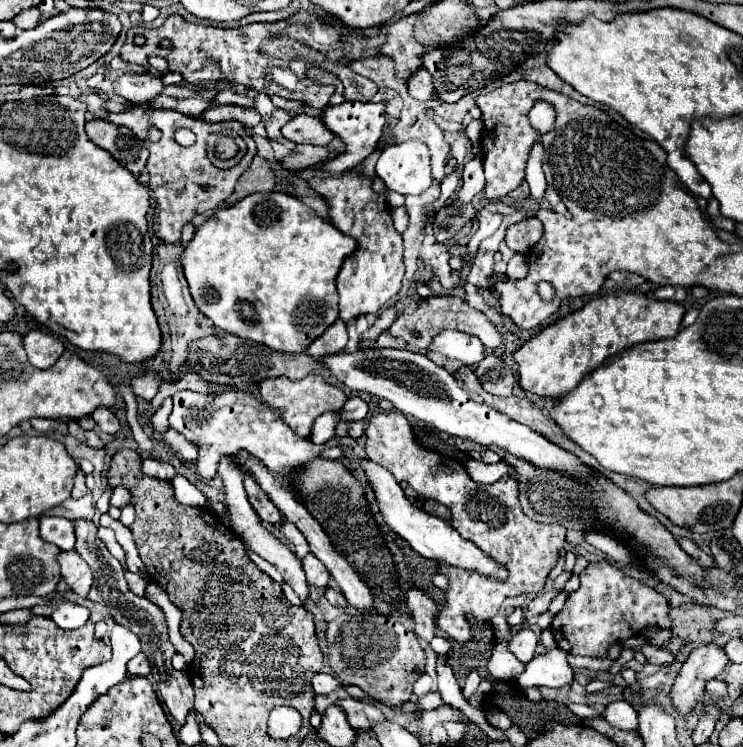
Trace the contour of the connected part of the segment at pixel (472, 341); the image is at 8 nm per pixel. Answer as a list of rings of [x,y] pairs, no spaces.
[[[443,330],[439,332],[427,350],[435,350],[447,358],[461,360],[465,366],[475,366],[485,358],[485,346],[481,346],[481,340],[477,336],[459,332],[459,330]]]

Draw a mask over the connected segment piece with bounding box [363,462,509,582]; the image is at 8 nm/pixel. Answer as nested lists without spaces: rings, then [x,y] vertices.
[[[363,462],[363,470],[367,472],[369,484],[375,490],[375,496],[377,496],[377,502],[379,502],[379,508],[381,508],[381,514],[383,514],[385,522],[401,538],[405,538],[415,552],[419,552],[425,558],[431,558],[431,560],[437,560],[437,562],[445,562],[445,564],[455,566],[455,568],[477,572],[477,574],[489,578],[489,580],[495,580],[495,582],[505,582],[509,578],[509,570],[503,564],[495,562],[489,554],[485,554],[471,540],[465,540],[451,524],[447,524],[445,520],[441,520],[437,516],[431,516],[431,514],[415,508],[405,498],[399,482],[389,474],[389,470],[385,470],[385,468],[381,468],[381,466],[373,464],[373,462]]]

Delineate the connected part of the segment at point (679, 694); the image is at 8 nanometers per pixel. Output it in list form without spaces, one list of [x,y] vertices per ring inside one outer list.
[[[701,644],[689,654],[669,694],[679,718],[687,720],[691,716],[693,708],[697,708],[705,696],[705,684],[721,674],[727,662],[725,652],[715,644]]]

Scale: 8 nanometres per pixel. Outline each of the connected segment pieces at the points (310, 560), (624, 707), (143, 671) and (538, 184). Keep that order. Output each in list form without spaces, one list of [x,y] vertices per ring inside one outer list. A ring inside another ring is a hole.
[[[311,552],[307,556],[303,556],[301,562],[303,562],[303,568],[305,568],[309,584],[313,584],[317,588],[325,588],[327,582],[329,582],[329,572],[327,572],[325,564],[321,564],[321,560]]]
[[[624,700],[609,702],[605,706],[603,718],[617,730],[635,730],[637,728],[637,712]]]
[[[137,654],[129,664],[127,664],[127,672],[129,674],[139,674],[139,676],[147,676],[151,672],[151,664],[147,660],[145,654]]]
[[[535,142],[527,160],[527,182],[531,188],[531,198],[535,198],[537,202],[543,198],[543,192],[547,188],[545,182],[545,174],[543,174],[543,158],[545,158],[545,148],[541,142]]]

